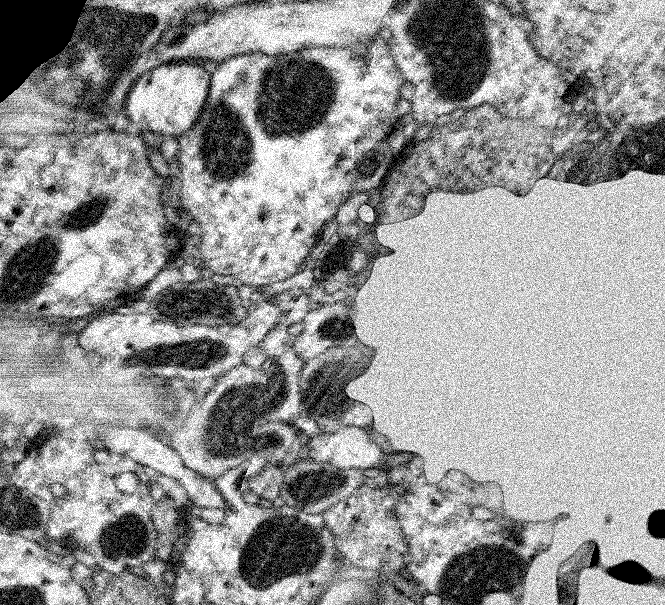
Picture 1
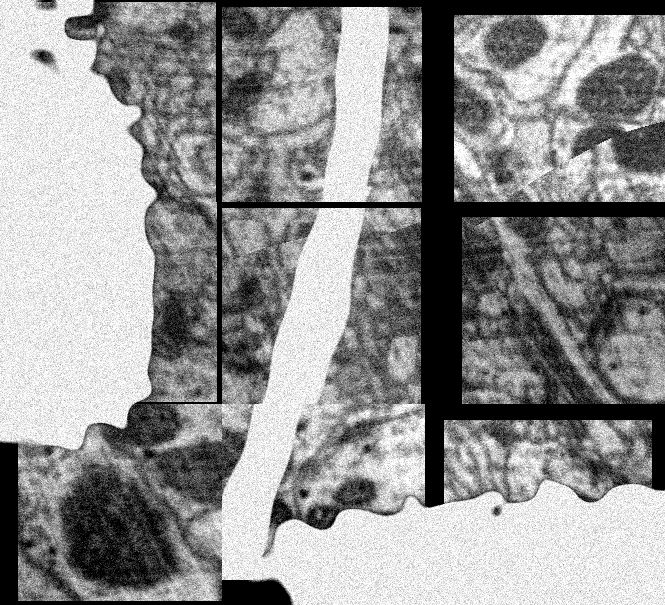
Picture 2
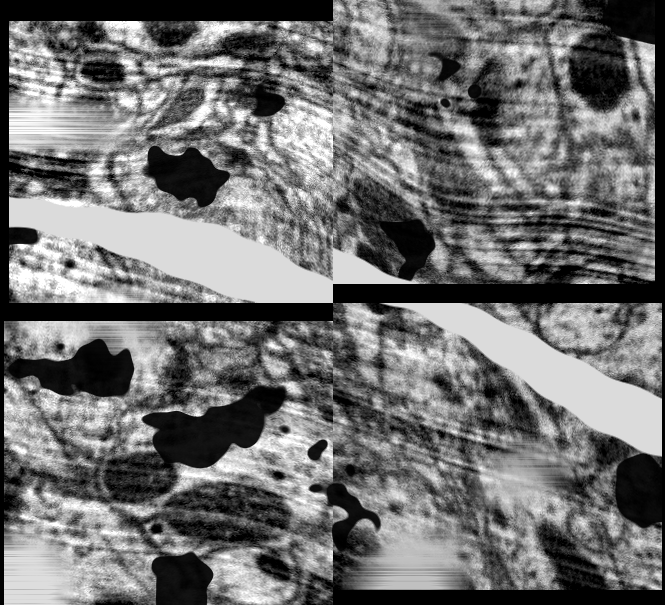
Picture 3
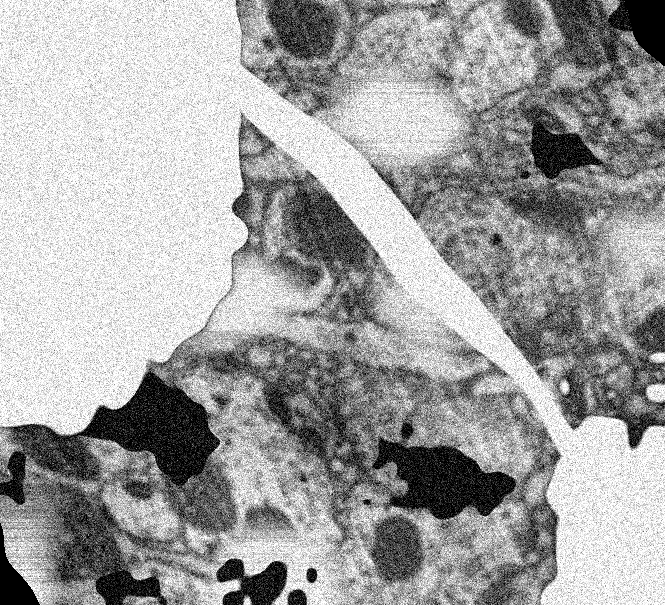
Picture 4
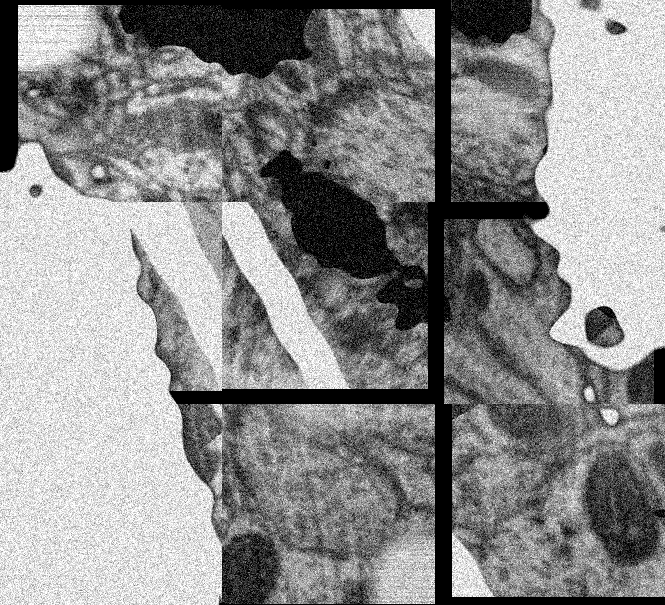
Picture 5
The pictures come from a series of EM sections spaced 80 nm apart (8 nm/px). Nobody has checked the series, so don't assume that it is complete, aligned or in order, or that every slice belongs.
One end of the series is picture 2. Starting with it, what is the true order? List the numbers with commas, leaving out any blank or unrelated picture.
2, 3, 4, 1, 5

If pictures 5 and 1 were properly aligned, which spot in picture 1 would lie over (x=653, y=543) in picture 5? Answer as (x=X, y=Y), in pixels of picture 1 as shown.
(x=520, y=573)

